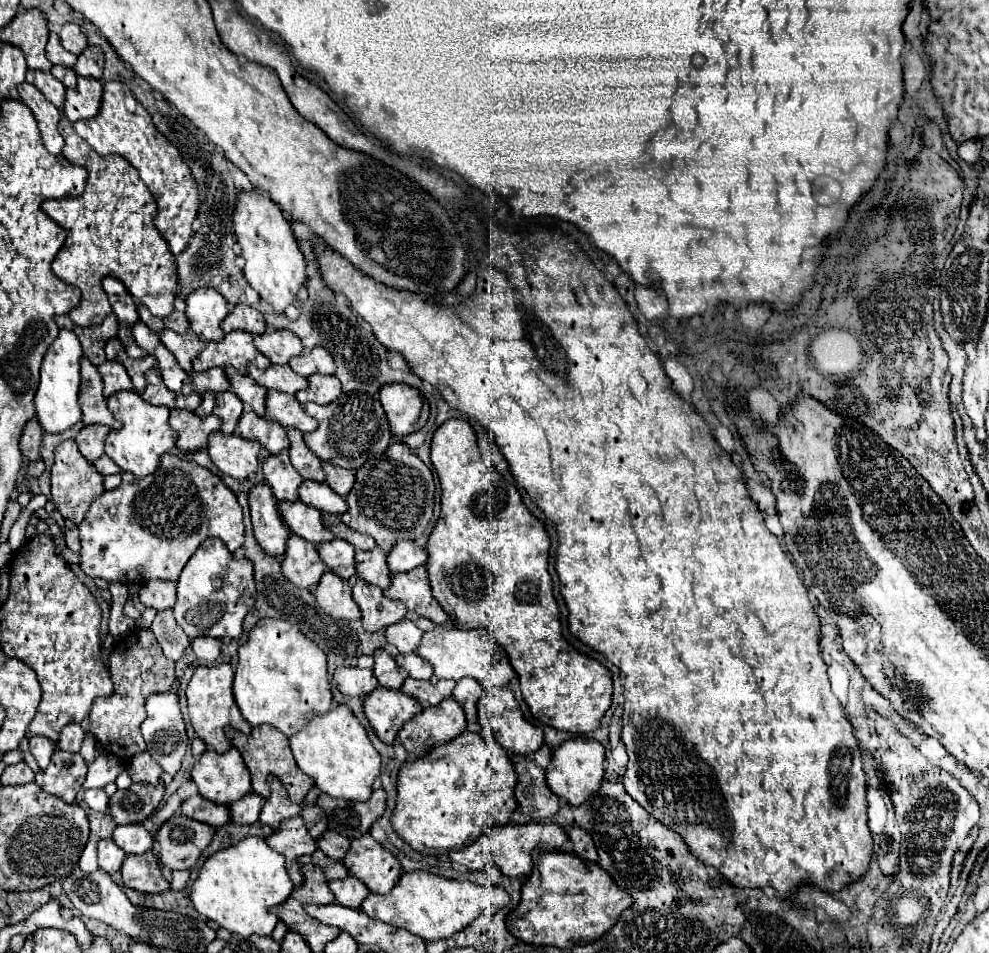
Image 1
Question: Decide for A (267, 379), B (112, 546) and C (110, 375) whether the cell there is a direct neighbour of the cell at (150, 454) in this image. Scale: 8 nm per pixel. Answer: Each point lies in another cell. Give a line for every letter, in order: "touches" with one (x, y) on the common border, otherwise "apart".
A: apart
B: touches (147, 474)
C: touches (118, 391)

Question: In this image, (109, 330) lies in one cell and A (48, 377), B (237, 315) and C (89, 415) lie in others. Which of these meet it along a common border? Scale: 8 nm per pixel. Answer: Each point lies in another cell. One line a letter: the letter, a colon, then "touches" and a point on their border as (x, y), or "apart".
A: touches (76, 336)
B: apart
C: touches (90, 361)

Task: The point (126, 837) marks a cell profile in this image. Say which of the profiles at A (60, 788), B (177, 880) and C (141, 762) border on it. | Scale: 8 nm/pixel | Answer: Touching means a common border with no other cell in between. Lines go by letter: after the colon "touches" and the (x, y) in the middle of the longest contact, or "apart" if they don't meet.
A: apart
B: apart
C: apart

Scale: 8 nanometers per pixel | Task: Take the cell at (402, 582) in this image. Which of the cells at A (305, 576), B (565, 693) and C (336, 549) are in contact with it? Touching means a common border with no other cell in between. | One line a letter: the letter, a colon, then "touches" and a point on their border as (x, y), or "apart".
A: apart
B: touches (434, 595)
C: apart

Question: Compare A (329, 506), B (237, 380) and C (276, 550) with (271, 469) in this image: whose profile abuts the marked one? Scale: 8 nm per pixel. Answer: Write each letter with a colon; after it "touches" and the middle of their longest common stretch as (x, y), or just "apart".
A: touches (298, 489)
B: apart
C: touches (272, 490)

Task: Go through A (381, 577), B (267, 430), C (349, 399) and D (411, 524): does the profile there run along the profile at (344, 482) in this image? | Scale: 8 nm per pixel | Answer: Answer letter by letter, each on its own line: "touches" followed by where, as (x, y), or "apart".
A: apart
B: apart
C: touches (338, 466)
D: touches (353, 484)

